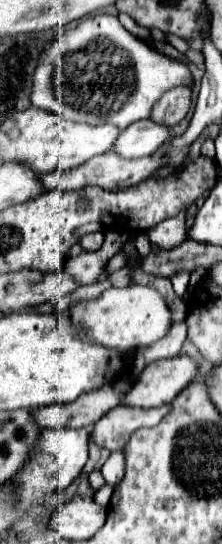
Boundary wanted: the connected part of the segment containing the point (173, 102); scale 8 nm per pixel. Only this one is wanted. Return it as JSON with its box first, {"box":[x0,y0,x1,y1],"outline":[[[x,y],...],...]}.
{"box":[152,87,192,125],"outline":[[[176,87],[168,91],[160,103],[152,109],[152,119],[160,123],[172,123],[176,125],[180,119],[186,117],[186,113],[192,107],[192,89],[190,87]]]}

